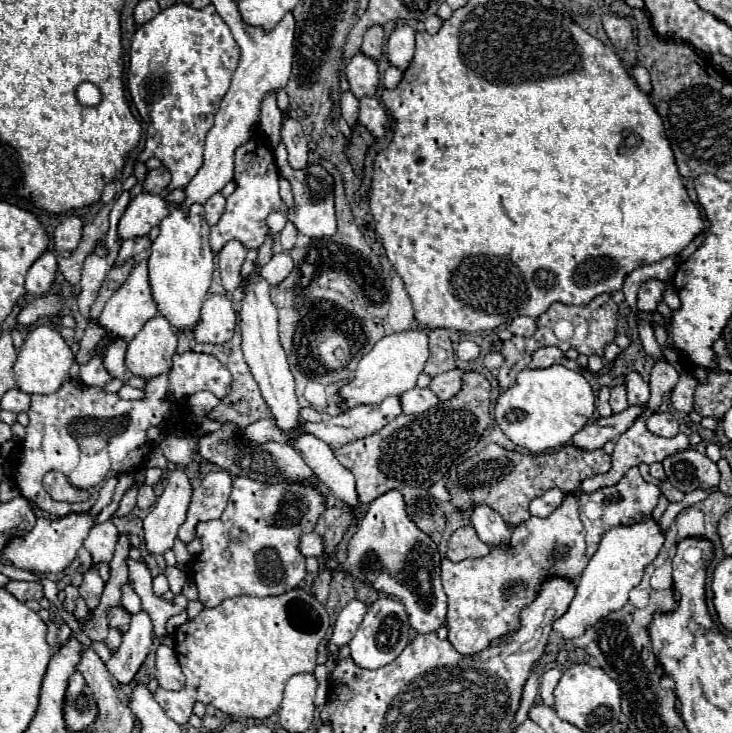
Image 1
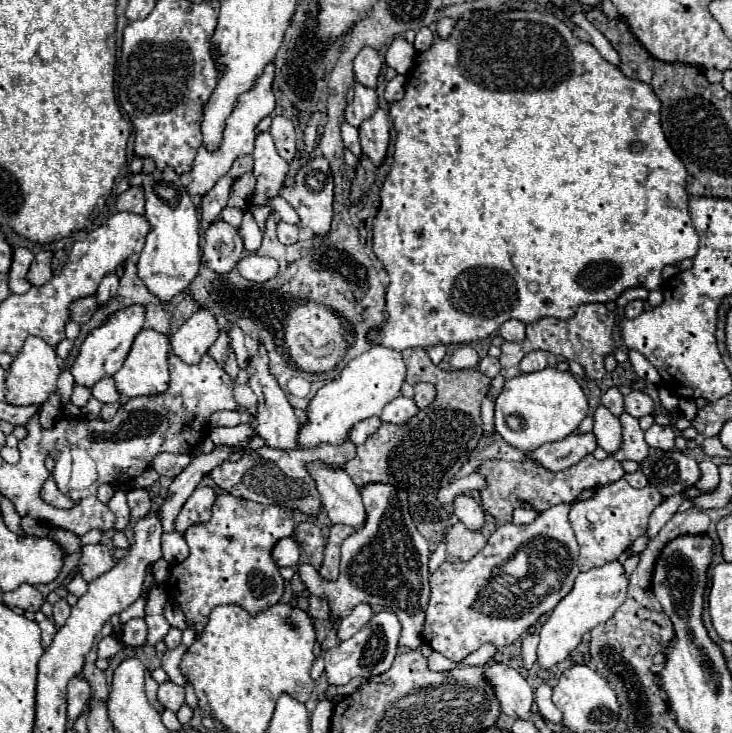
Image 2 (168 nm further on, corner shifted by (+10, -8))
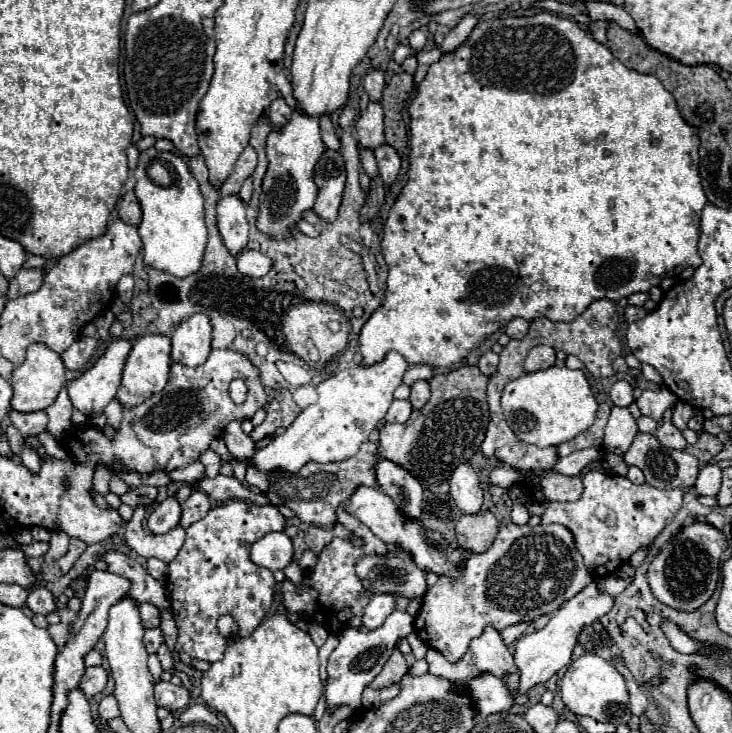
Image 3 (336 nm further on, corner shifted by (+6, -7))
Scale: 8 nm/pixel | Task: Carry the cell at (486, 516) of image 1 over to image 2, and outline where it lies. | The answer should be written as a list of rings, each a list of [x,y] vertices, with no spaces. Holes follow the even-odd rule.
[[[458,495],[454,501],[454,515],[470,531],[480,531],[484,527],[484,511],[474,497]]]

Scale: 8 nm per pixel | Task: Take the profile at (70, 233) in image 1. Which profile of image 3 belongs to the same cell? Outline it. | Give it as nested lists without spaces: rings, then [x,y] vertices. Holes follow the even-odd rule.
[[[20,270],[12,280],[8,280],[8,300],[36,292],[42,286],[44,274],[42,270]]]

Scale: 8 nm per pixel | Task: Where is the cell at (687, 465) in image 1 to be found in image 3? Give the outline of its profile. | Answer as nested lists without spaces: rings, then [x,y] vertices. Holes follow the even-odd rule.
[[[638,432],[634,442],[630,444],[628,452],[624,454],[624,462],[628,466],[638,466],[644,476],[646,476],[646,482],[654,488],[690,488],[694,486],[696,482],[696,476],[698,476],[698,460],[684,452],[684,450],[670,450],[670,448],[664,448],[654,434],[642,434]]]

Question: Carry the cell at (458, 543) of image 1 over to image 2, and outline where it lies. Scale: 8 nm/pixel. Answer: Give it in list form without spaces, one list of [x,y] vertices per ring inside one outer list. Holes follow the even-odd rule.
[[[456,523],[446,535],[448,561],[470,561],[482,547],[484,535],[480,531],[468,531],[462,523]]]

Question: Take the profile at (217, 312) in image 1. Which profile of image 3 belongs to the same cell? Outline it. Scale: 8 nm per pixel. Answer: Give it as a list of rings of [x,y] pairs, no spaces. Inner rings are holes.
[[[194,314],[178,324],[172,334],[172,360],[184,366],[200,366],[210,354],[212,326],[206,314]]]

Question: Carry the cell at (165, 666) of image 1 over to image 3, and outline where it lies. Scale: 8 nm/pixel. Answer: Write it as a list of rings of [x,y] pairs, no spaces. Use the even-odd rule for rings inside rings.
[[[156,682],[154,698],[158,706],[172,710],[182,710],[190,704],[190,692],[184,686],[174,686],[172,682]]]

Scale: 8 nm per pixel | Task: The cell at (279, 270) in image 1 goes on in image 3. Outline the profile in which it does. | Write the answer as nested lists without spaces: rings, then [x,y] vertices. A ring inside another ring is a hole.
[[[244,250],[236,258],[236,266],[238,266],[240,274],[252,276],[252,278],[260,278],[260,276],[268,274],[268,270],[272,268],[272,260],[262,252]]]

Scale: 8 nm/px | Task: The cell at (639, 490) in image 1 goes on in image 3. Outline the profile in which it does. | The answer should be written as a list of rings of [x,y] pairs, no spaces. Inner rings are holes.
[[[600,470],[586,472],[582,484],[584,492],[576,502],[550,502],[542,514],[542,524],[558,522],[566,526],[574,536],[576,550],[582,554],[586,568],[596,578],[616,574],[636,550],[650,546],[684,502],[682,488],[658,490],[646,482],[636,486],[624,476],[608,476]]]

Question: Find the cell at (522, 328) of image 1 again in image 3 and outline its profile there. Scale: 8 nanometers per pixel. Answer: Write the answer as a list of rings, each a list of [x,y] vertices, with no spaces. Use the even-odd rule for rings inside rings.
[[[512,318],[512,320],[506,324],[506,334],[508,334],[510,338],[518,338],[518,340],[520,340],[520,338],[526,336],[528,326],[530,326],[528,320],[524,320],[524,318]]]

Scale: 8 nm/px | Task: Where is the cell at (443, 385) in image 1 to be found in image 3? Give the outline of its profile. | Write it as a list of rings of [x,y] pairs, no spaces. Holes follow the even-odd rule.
[[[426,380],[414,382],[412,384],[412,392],[410,392],[410,404],[412,408],[422,408],[430,398],[430,386]]]

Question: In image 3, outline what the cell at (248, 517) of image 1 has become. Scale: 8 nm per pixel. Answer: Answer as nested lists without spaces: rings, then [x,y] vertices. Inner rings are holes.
[[[228,500],[186,530],[184,546],[168,564],[170,604],[178,628],[176,652],[186,652],[212,664],[222,660],[230,640],[246,638],[256,630],[274,600],[276,580],[270,570],[256,566],[248,558],[250,546],[268,532],[282,532],[284,522],[284,516],[274,506]],[[224,614],[230,614],[238,624],[238,632],[230,638],[224,638],[216,626]]]

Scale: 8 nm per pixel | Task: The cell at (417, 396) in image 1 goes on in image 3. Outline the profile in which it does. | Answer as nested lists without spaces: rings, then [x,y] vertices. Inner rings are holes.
[[[394,400],[392,406],[388,408],[386,412],[386,418],[384,418],[384,424],[392,424],[392,422],[406,422],[410,418],[410,412],[412,412],[412,406],[408,400]]]

